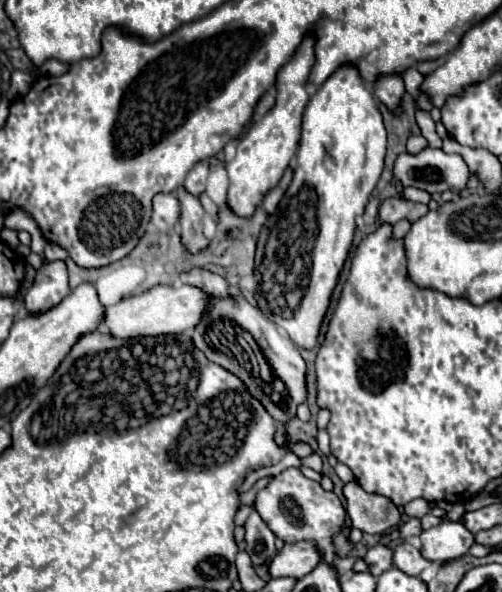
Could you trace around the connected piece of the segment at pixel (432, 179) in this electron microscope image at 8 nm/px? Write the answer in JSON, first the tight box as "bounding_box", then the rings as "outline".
{"bounding_box":[392,148,468,194],"outline":[[[424,148],[422,152],[418,154],[410,154],[410,152],[402,152],[396,162],[394,162],[394,170],[392,170],[394,178],[392,178],[392,184],[402,184],[402,188],[408,188],[408,186],[416,186],[420,190],[426,190],[428,194],[434,194],[434,192],[444,192],[444,190],[452,190],[454,194],[462,192],[466,188],[466,182],[468,182],[468,166],[464,164],[462,156],[458,154],[446,154],[442,150],[436,150],[436,148]]]}

